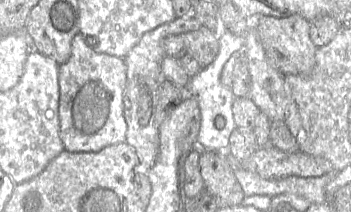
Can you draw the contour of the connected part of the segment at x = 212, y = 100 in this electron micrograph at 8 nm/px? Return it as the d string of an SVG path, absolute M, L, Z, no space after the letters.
M225 31L219 38L219 52L215 60L209 66L202 68L196 76L192 77L185 89L186 94L195 97L198 101L201 124L197 136L197 145L205 150L228 152L230 136L236 129L232 111L232 105L236 97L230 87L221 83L220 76L224 65L232 55L244 50L245 41L245 37Z

